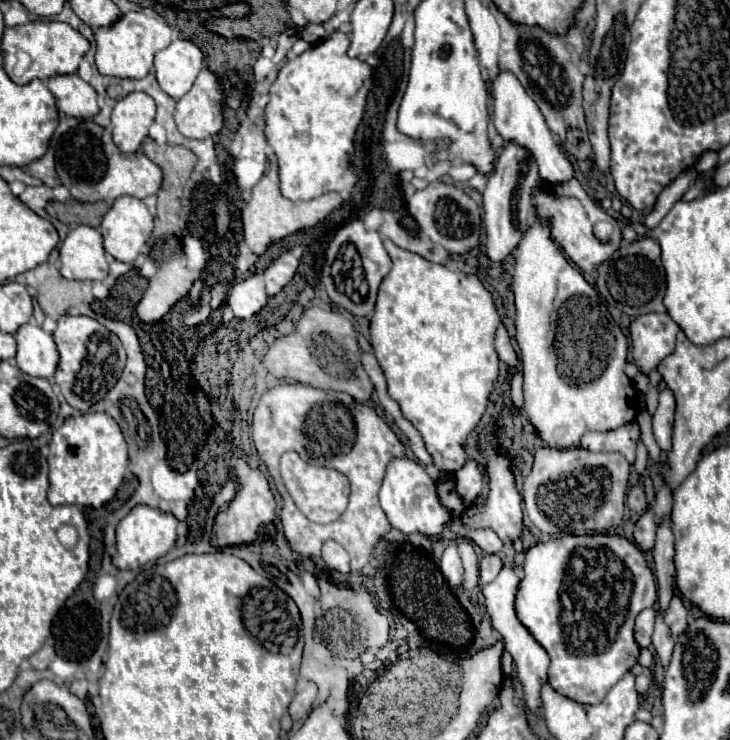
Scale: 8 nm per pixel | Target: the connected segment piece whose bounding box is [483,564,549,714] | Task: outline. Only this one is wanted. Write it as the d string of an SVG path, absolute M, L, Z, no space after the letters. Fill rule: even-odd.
M505 564L503 570L499 572L499 576L483 586L483 596L485 596L485 604L487 604L487 612L493 620L493 628L503 636L505 642L505 650L509 650L509 654L513 656L515 662L515 670L517 670L517 678L523 686L523 694L525 694L525 704L533 714L541 714L541 698L539 698L539 690L543 688L543 682L547 682L547 670L549 670L549 656L547 652L535 642L535 638L527 632L527 628L517 620L515 610L513 610L513 602L515 602L515 594L517 594L517 584L519 584L519 572L517 568L513 568L511 564Z

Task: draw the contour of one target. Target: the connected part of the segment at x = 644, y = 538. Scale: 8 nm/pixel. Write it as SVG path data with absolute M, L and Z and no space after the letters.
M645 512L639 516L637 524L635 524L635 530L633 530L633 540L635 544L639 546L639 550L643 554L651 552L653 550L653 544L655 544L655 522L653 522L653 514L651 512Z

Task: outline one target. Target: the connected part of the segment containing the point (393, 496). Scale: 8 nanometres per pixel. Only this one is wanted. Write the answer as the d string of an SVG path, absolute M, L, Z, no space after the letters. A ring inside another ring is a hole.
M395 458L389 462L379 492L379 502L383 512L387 514L389 524L403 534L419 532L423 536L437 536L443 532L447 520L451 520L451 512L439 500L437 484L427 476L425 468L411 458Z

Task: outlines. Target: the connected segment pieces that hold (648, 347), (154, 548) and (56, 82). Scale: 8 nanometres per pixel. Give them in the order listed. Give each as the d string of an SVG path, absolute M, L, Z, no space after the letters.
M645 314L631 322L633 358L645 376L659 366L661 358L675 350L677 332L679 326L669 314Z
M135 506L119 524L117 524L117 554L113 556L113 564L119 570L135 570L151 560L165 556L177 538L177 518L173 514L161 512L149 506Z
M77 74L53 76L47 80L47 88L55 96L57 110L73 118L93 118L99 112L97 92L83 82Z

